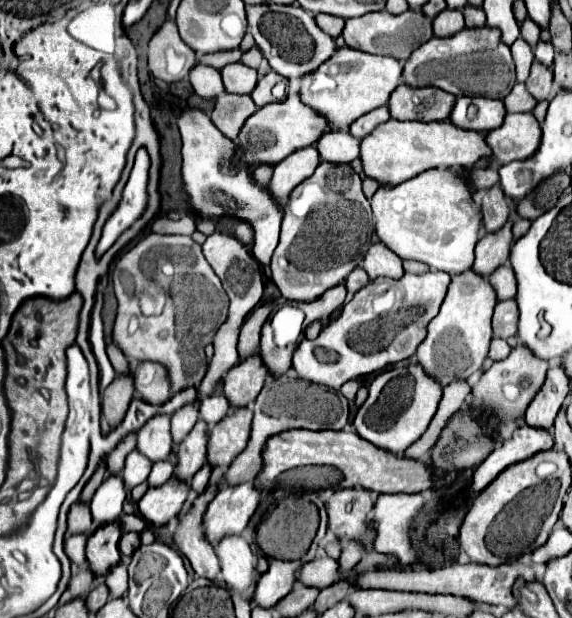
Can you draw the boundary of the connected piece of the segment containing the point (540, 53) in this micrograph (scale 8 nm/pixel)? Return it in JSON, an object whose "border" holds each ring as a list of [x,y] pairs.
{"border":[[[539,41],[537,47],[533,49],[533,53],[535,53],[535,59],[537,59],[539,63],[543,63],[545,67],[551,67],[551,65],[553,65],[553,55],[555,55],[555,51],[553,51],[553,45],[551,45],[551,43]]]}

